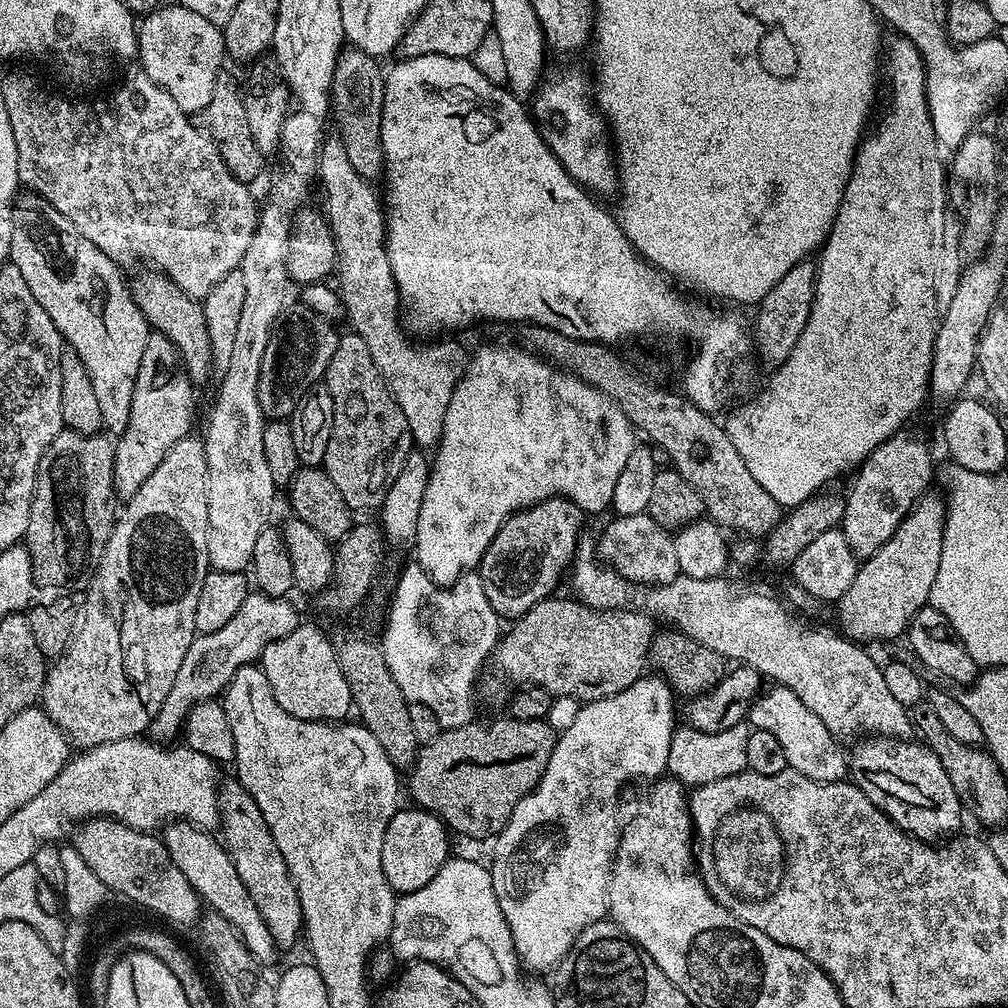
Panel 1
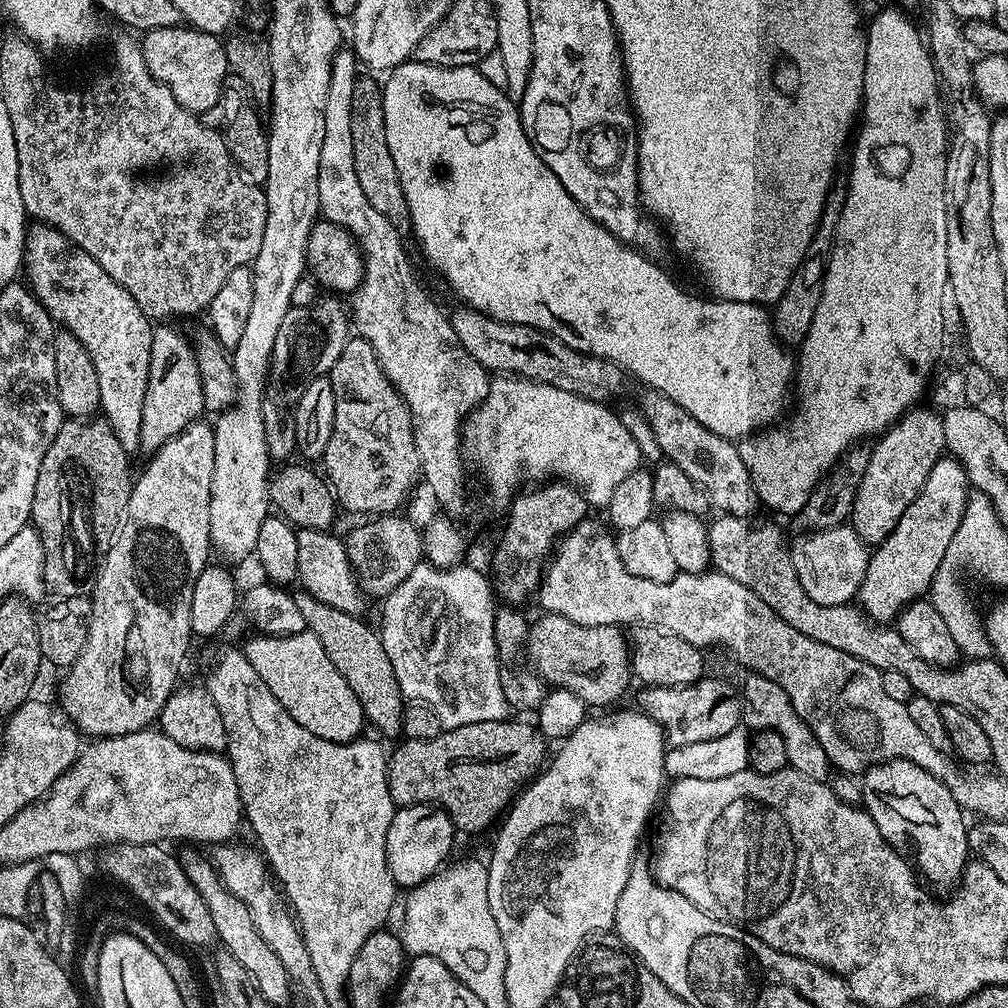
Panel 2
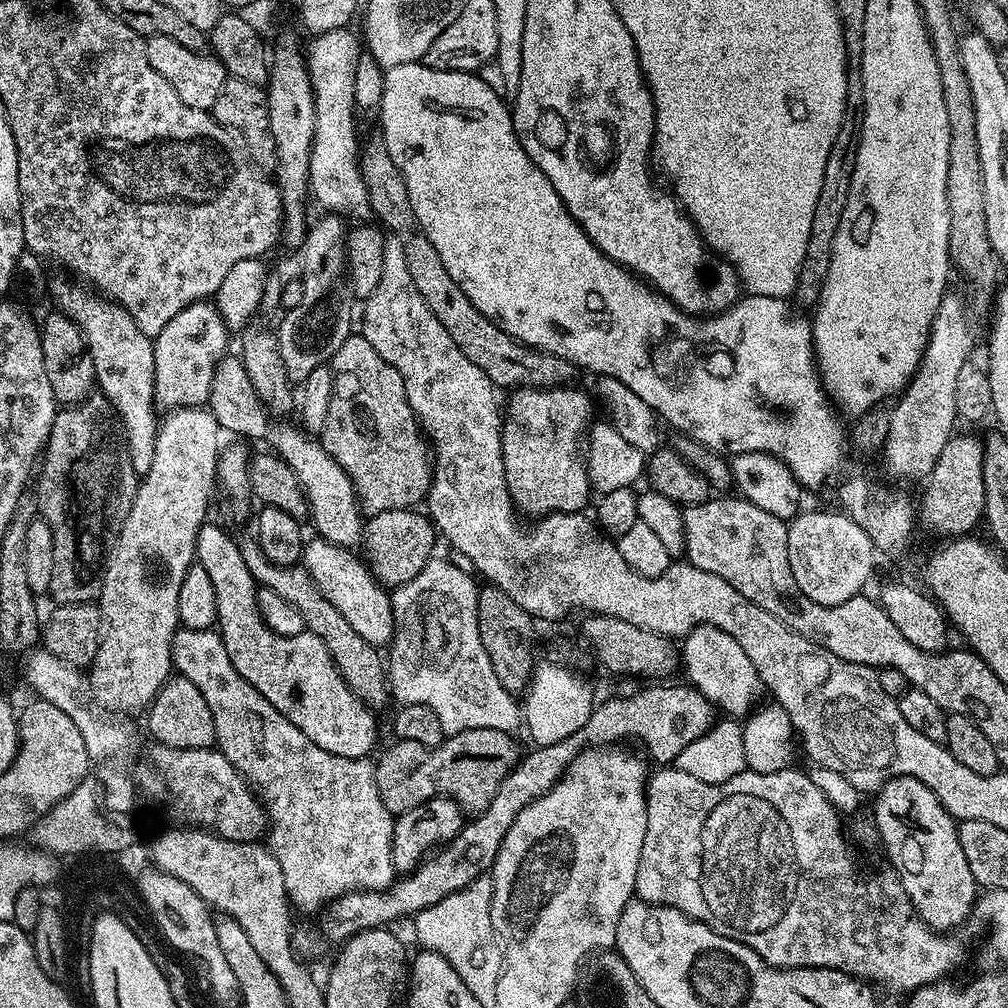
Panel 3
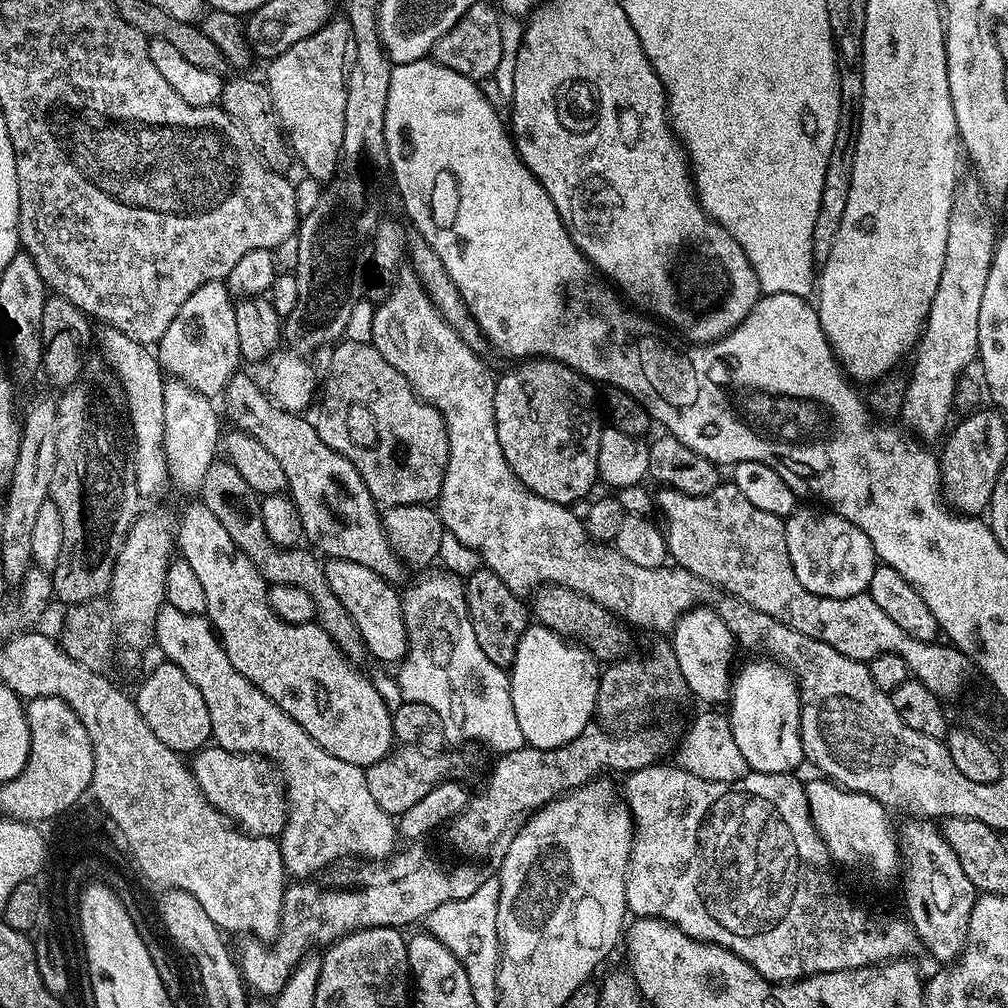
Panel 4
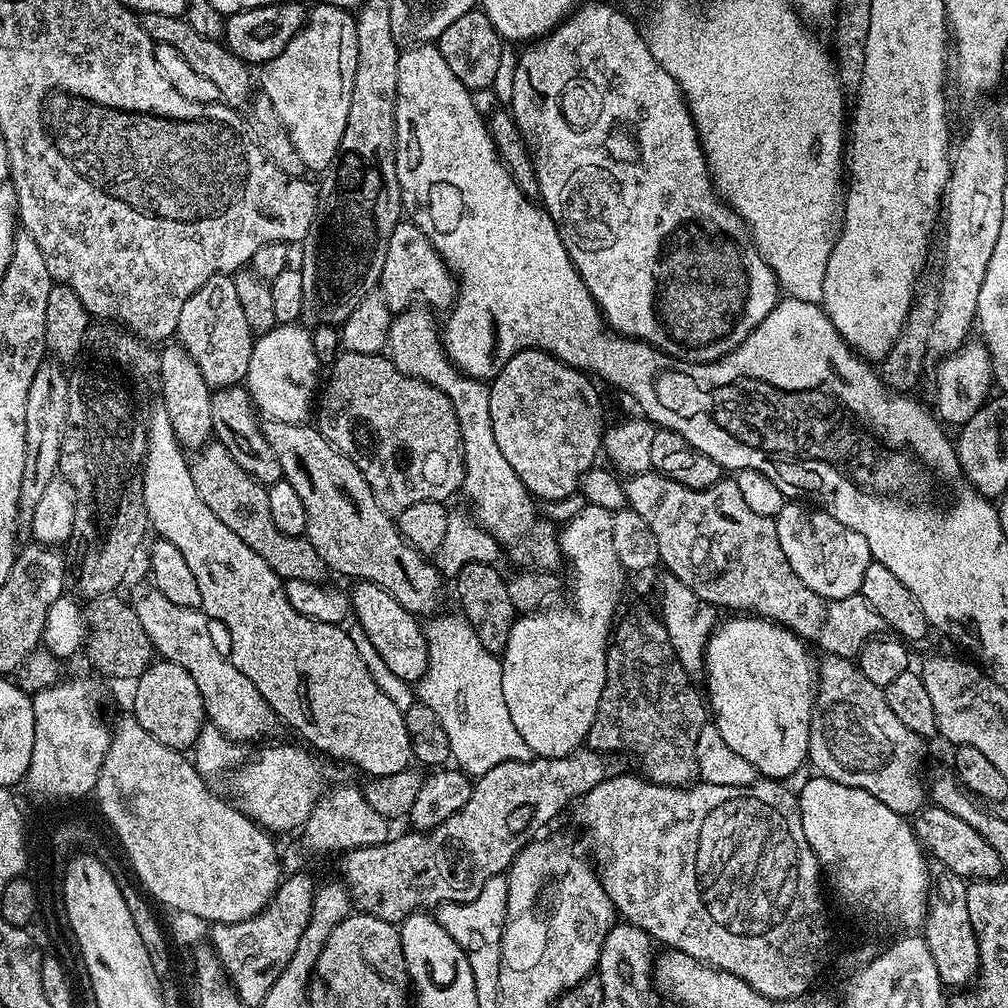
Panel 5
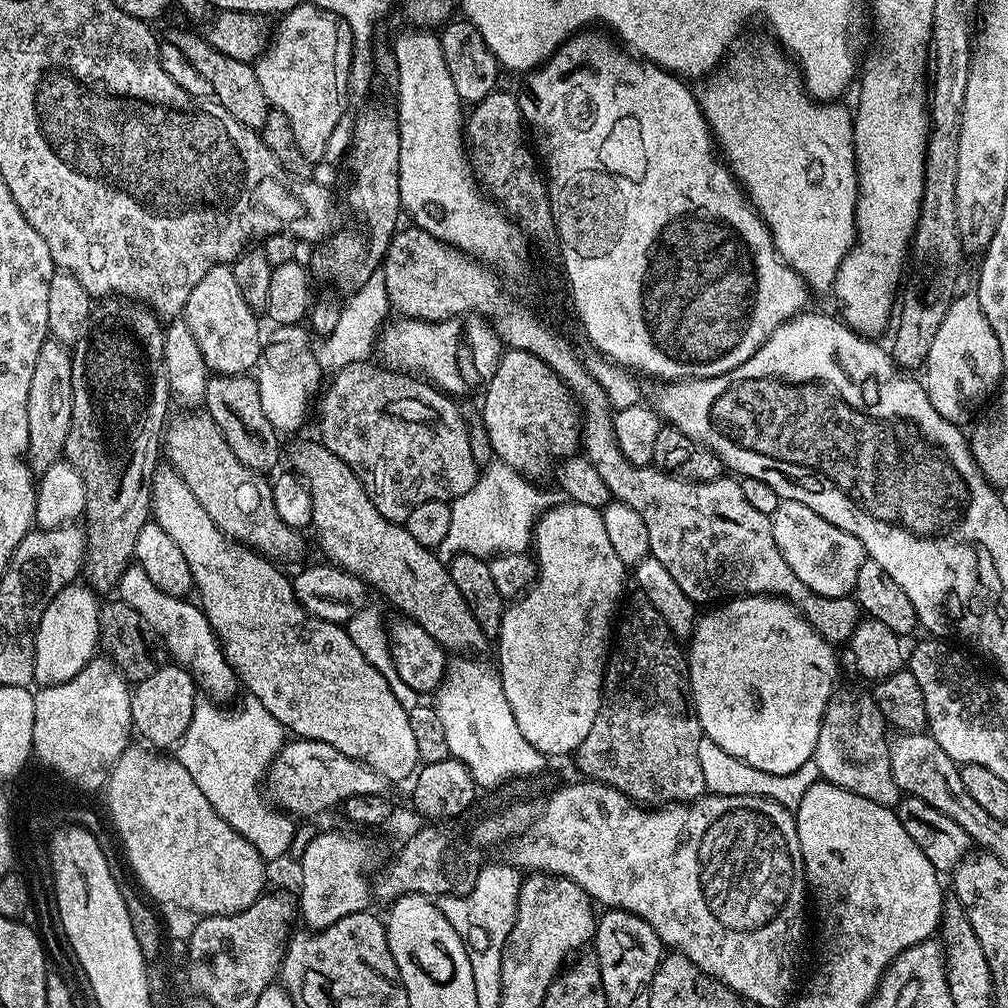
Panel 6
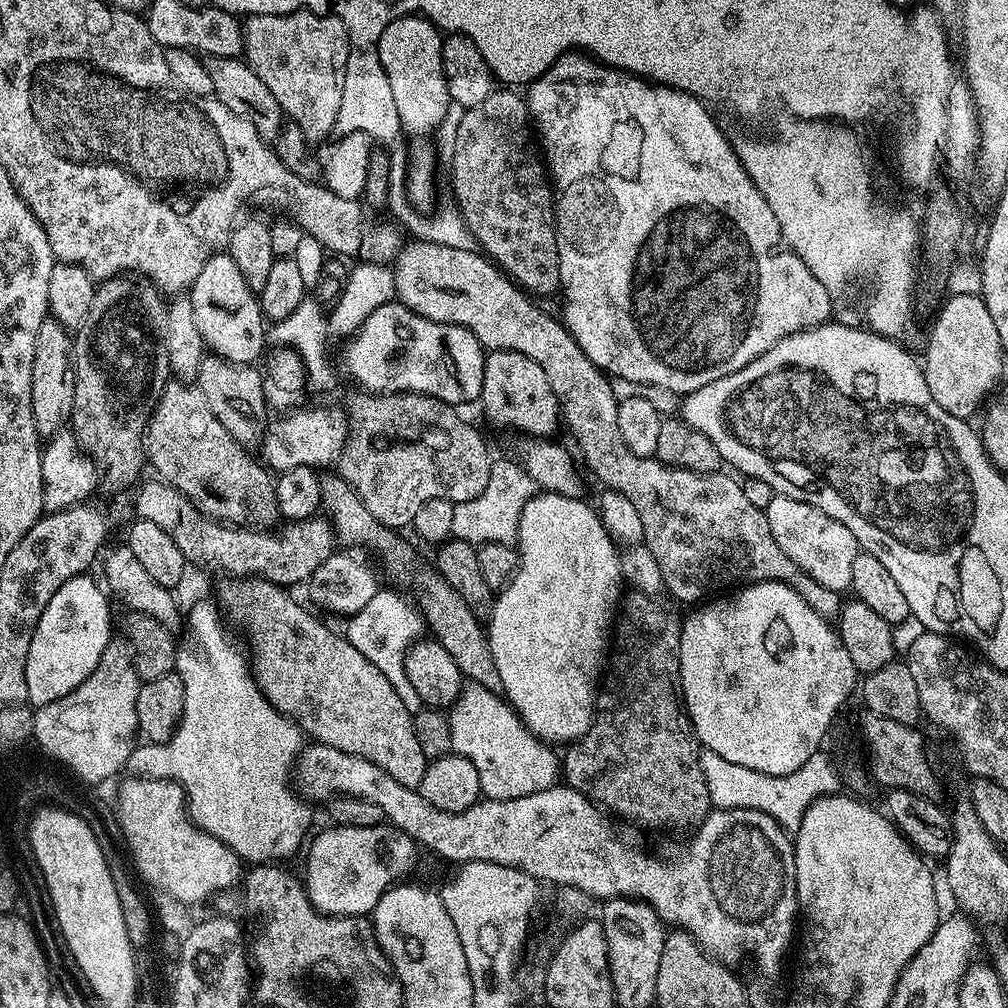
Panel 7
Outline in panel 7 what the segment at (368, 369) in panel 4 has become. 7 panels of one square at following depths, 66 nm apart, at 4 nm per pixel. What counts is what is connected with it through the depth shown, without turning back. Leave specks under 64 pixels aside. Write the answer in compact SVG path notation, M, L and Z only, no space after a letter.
M356 390L356 393L349 398L346 403L346 415L348 417L349 429L348 440L344 444L344 449L340 452L338 461L338 474L347 484L358 494L358 498L362 498L362 502L366 506L366 510L370 510L370 514L374 514L374 518L378 518L380 524L385 524L387 528L393 530L404 530L404 527L411 525L418 510L426 505L430 499L446 499L452 504L467 502L472 498L478 498L485 490L486 484L490 480L490 470L494 461L493 454L488 453L488 444L484 441L484 436L472 424L467 424L462 417L459 416L457 409L451 404L443 404L441 400L436 400L432 396L419 396L416 392L386 392L377 394L375 392L366 392Z

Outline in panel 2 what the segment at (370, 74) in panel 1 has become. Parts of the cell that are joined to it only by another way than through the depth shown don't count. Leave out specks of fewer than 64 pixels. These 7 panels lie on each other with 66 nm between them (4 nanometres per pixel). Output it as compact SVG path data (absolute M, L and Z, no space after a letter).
M361 75L354 86L352 105L350 106L350 139L354 145L354 174L358 174L358 183L366 193L370 206L386 218L400 233L410 228L410 212L406 206L406 194L398 178L398 166L394 166L394 154L386 146L386 118L384 117L384 97L379 83L371 80L371 75Z

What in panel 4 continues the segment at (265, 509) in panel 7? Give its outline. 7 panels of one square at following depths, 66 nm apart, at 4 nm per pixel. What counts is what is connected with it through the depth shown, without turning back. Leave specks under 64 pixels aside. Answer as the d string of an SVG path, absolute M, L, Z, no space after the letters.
M214 462L210 466L204 479L202 502L214 514L214 518L218 518L218 522L226 526L226 534L230 534L238 550L242 550L242 554L246 554L250 562L254 562L265 582L269 585L298 586L306 590L316 607L315 623L319 624L322 630L326 630L326 634L330 634L332 641L350 660L360 662L360 659L365 659L366 649L361 632L354 626L353 619L342 606L342 602L338 602L334 590L330 590L321 557L304 546L283 548L270 542L270 534L266 534L266 526L262 526L261 497L250 486L246 486L246 478L238 474L234 465Z

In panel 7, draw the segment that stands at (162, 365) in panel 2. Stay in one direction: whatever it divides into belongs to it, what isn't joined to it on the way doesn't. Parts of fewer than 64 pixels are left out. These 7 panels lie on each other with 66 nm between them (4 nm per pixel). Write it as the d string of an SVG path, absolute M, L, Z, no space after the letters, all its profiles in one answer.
M217 254L202 266L202 274L192 283L190 299L194 306L194 323L209 353L235 364L257 363L256 359L266 350L266 317L261 312L257 293L246 286L246 278L242 278L231 256Z

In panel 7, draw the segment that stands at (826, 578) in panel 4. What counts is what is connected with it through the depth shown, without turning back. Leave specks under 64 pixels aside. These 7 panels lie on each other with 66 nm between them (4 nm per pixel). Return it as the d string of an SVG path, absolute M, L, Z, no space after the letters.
M773 495L770 506L764 509L764 516L770 522L770 534L774 534L774 542L782 546L790 562L798 562L801 570L810 574L814 582L826 586L826 590L844 594L851 589L854 558L862 549L854 534L850 534L842 522L830 518L830 514L822 514L822 510L806 502L798 502L798 498L777 495Z

